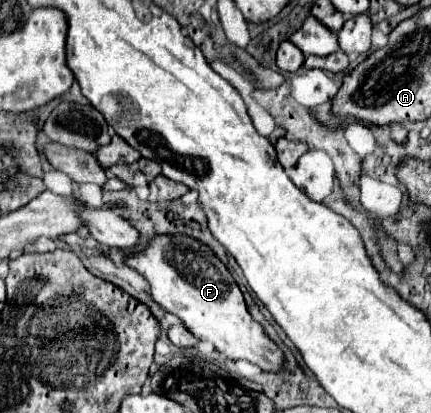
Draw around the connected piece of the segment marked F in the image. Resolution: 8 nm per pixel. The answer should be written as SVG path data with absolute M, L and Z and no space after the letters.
M183 233L155 235L143 251L129 253L125 265L147 279L151 299L179 317L197 339L211 341L225 357L247 359L263 371L279 371L283 367L283 351L253 321L229 269L199 239Z

